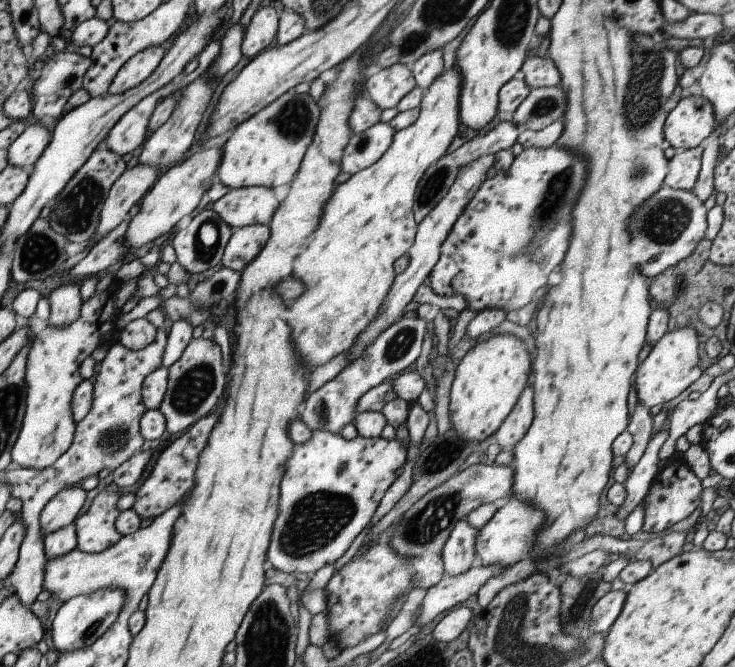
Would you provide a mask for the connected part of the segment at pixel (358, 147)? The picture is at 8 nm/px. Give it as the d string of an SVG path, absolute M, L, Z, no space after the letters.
M380 122L359 134L352 134L339 161L341 172L352 175L377 162L389 148L393 134L393 128Z

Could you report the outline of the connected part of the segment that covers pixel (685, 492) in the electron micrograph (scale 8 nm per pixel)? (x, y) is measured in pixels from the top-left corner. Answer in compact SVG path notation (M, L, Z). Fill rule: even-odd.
M681 456L678 457L678 460L673 461L670 458L667 462L660 463L658 473L654 476L647 498L645 498L646 508L641 530L646 533L665 531L675 522L689 516L697 506L700 506L701 489L699 478L691 472L691 469L682 461Z

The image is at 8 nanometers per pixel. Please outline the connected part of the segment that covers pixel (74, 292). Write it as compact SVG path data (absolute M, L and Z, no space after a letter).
M79 282L61 284L49 292L47 299L50 314L46 319L49 326L63 328L73 320L77 320L82 304L79 286Z

